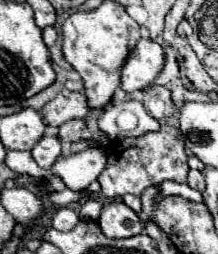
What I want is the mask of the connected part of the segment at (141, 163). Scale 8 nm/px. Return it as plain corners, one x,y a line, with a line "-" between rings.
163,85
149,87
143,91
143,105
147,113
161,123
161,129
155,133
145,133
143,137
119,141
115,145
117,153
109,153
107,167
97,179
101,183
101,193
107,199
115,199
125,193
141,195
145,187
159,185
165,179
173,179
181,183
187,181
187,171
189,171
187,153
185,153
181,129
179,129
179,109
175,109
175,103
171,101
171,91

